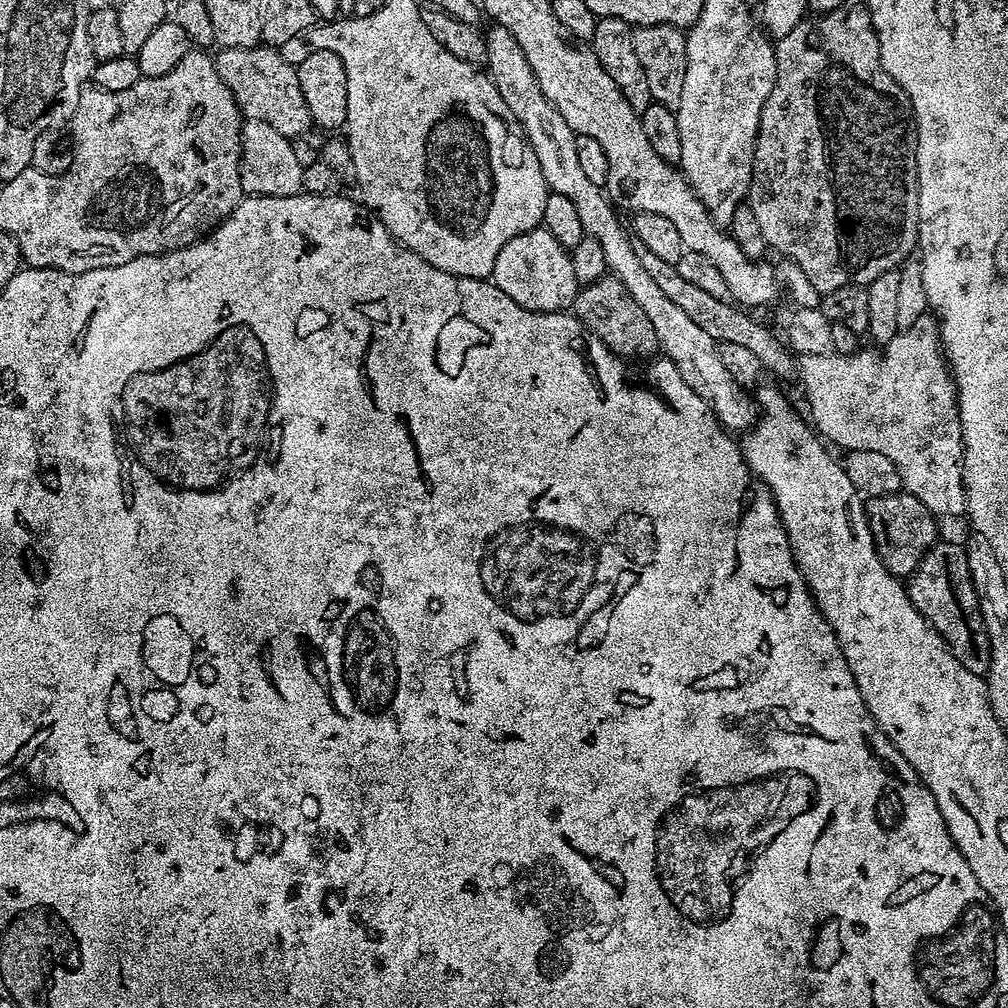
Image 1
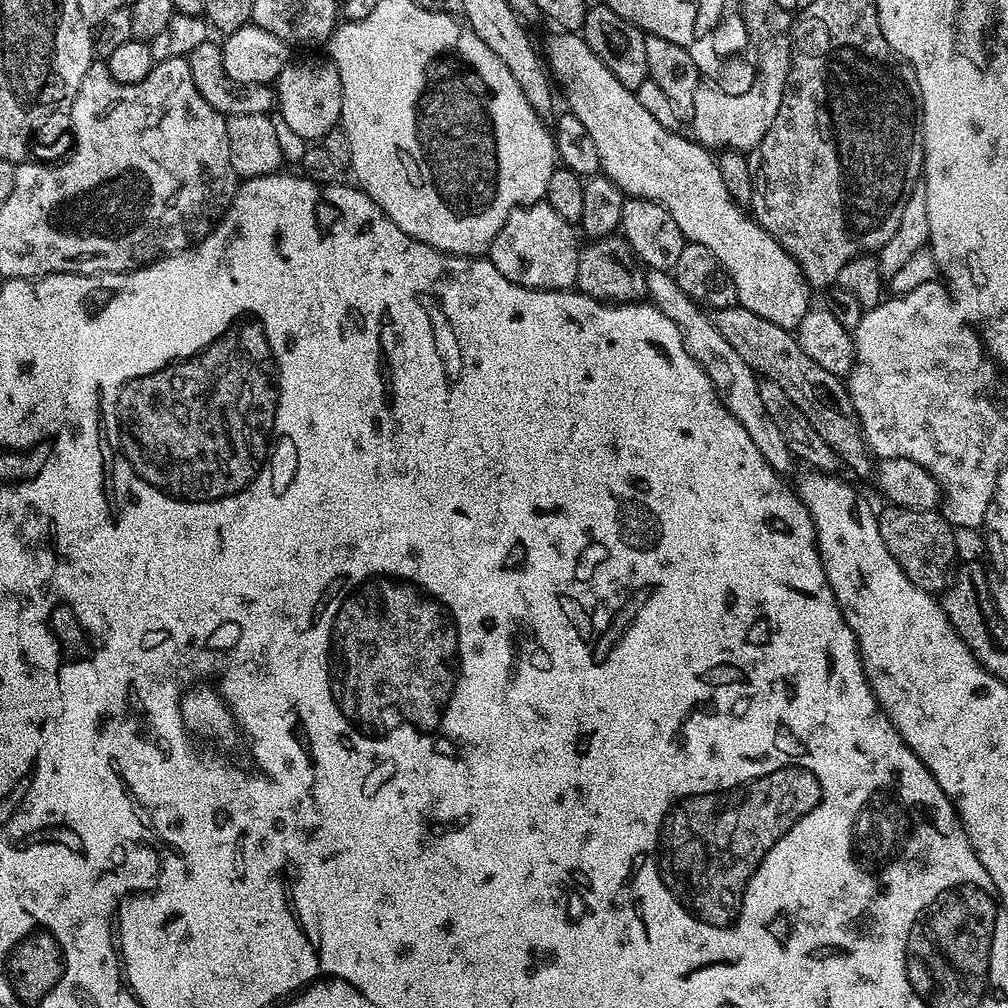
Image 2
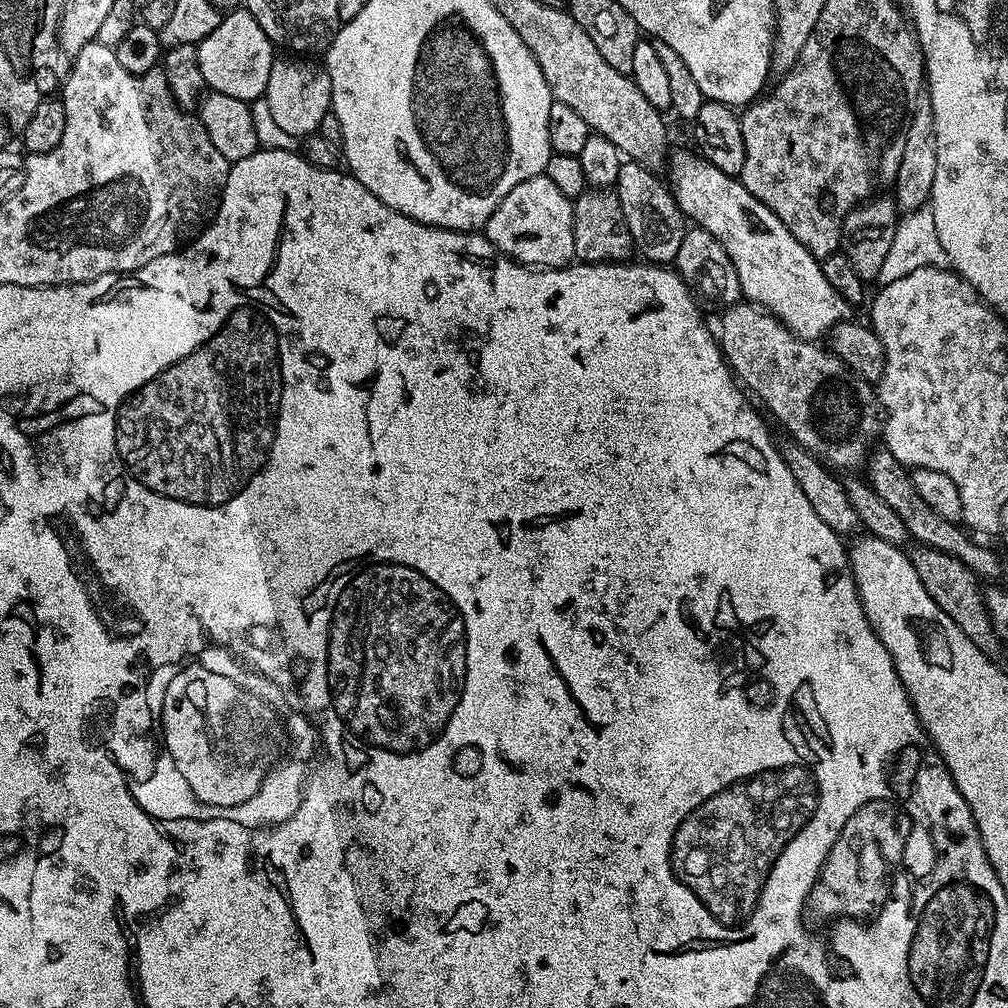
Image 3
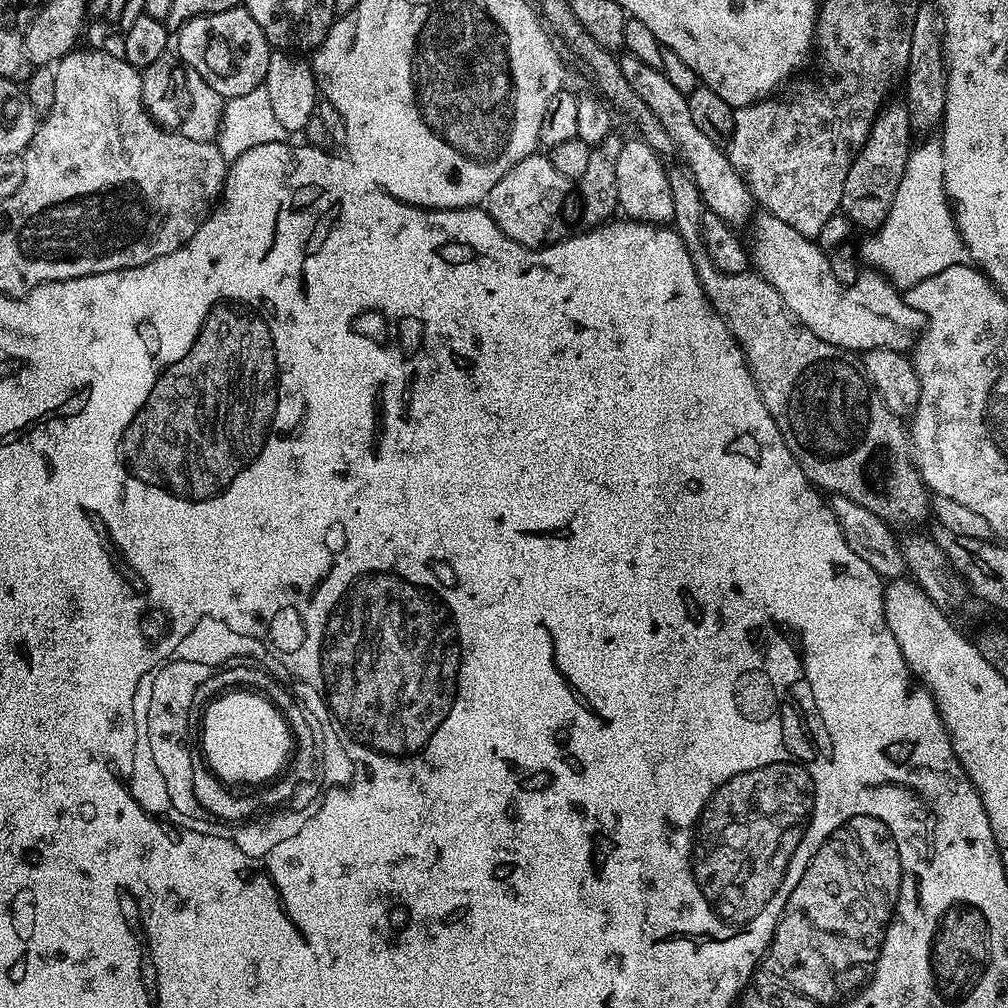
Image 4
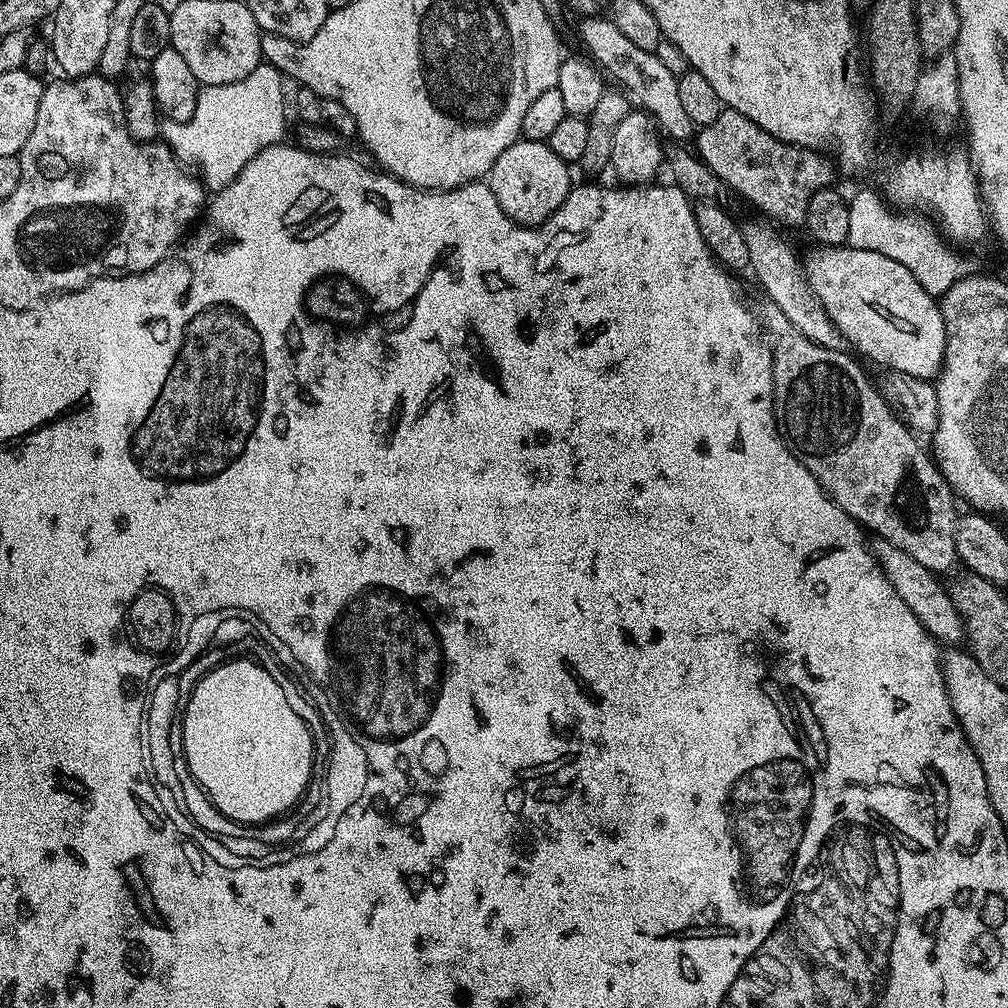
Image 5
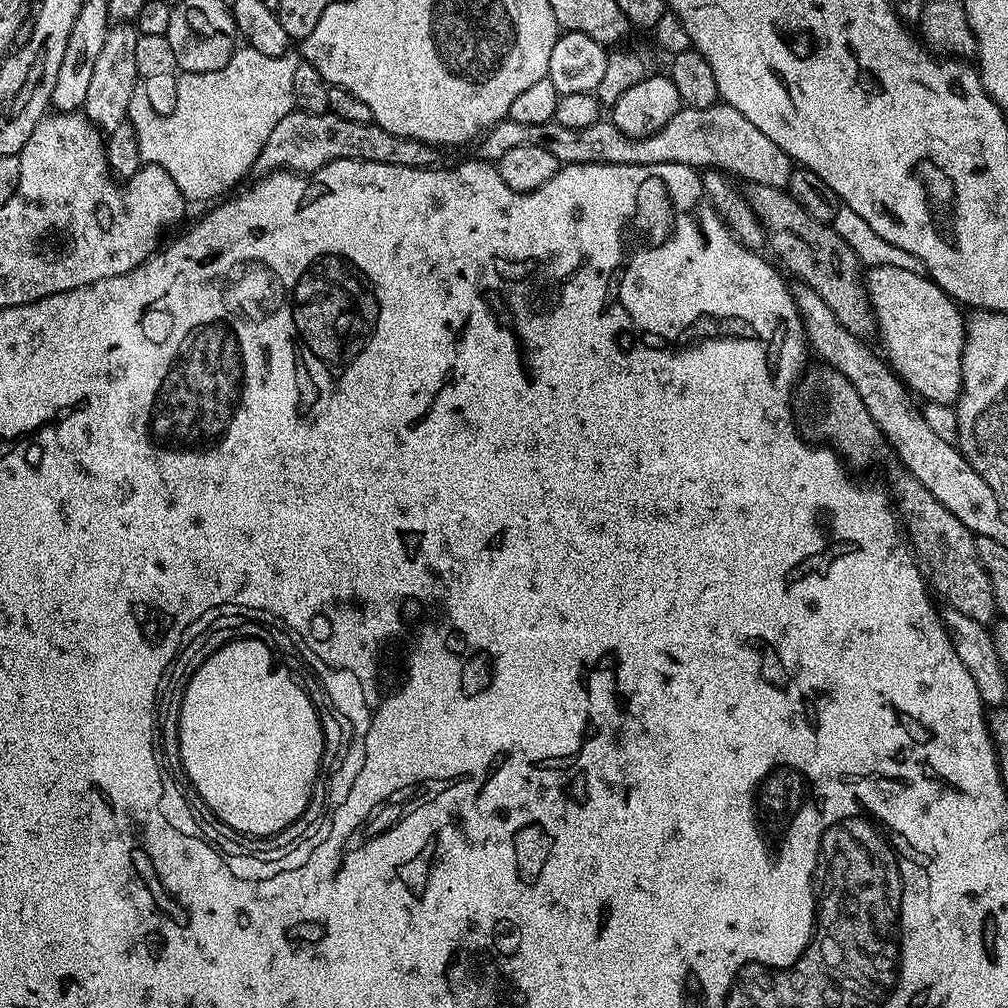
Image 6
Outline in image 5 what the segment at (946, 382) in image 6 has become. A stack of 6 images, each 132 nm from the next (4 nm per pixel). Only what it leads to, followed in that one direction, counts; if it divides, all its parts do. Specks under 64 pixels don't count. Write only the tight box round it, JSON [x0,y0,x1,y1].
[803,246,946,381]

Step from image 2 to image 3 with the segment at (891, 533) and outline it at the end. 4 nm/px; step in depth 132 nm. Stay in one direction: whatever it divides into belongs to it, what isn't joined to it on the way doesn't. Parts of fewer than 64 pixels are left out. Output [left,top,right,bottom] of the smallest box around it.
[910,546,1006,661]

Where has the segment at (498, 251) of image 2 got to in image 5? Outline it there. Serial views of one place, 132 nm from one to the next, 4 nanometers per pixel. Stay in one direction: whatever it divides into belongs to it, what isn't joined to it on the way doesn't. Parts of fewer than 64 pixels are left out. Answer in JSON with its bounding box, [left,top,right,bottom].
[486,140,574,226]

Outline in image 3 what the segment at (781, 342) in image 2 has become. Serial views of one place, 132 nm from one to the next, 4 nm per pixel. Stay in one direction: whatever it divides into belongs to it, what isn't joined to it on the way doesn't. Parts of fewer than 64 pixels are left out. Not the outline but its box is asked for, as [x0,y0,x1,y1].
[866,446,1000,581]

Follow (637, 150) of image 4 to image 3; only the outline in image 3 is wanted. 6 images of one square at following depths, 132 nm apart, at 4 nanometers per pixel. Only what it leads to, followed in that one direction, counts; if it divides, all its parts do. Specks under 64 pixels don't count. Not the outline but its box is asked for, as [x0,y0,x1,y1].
[614,162,686,266]

